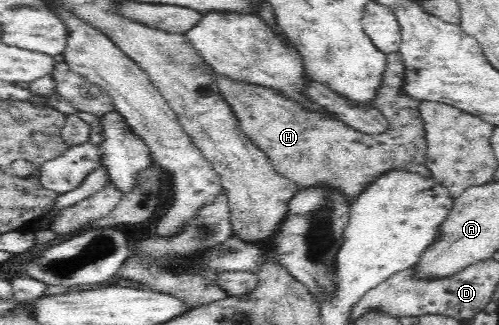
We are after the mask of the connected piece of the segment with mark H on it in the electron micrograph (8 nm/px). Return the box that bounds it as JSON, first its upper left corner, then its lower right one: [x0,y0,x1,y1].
[215,51,432,204]

